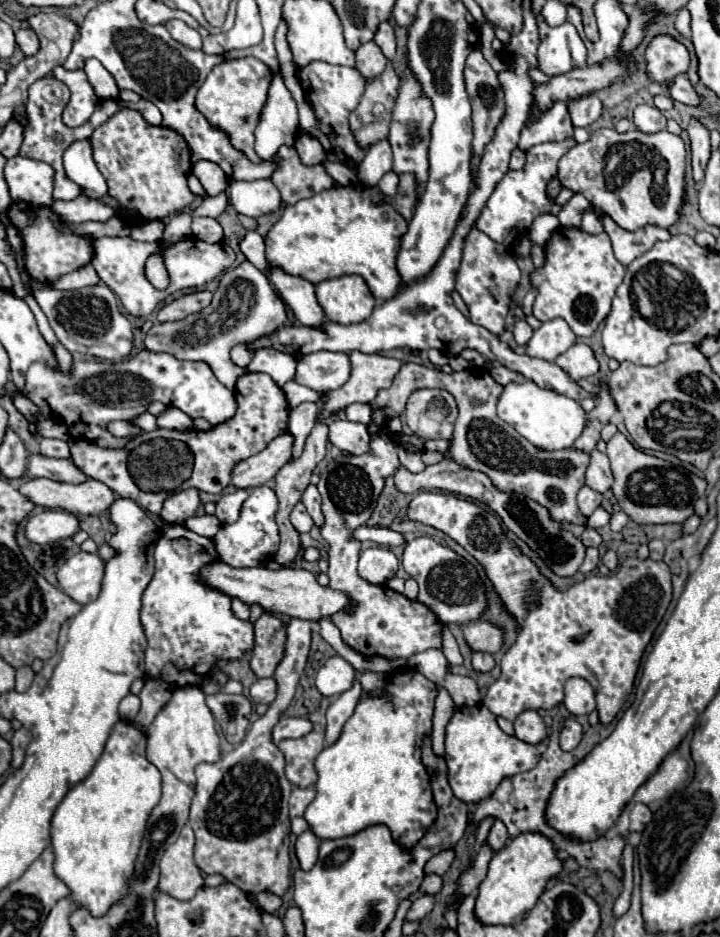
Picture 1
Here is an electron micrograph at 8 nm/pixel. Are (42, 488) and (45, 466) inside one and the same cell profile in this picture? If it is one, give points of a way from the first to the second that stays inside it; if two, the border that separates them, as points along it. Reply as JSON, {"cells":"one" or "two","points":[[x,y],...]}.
{"cells":"two","points":[[23,479],[48,478],[49,480],[76,485],[85,483],[90,479]]}

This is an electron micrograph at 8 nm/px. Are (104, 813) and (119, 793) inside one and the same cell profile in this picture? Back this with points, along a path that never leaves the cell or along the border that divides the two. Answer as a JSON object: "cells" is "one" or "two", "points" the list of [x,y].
{"cells":"one","points":[[107,801]]}

